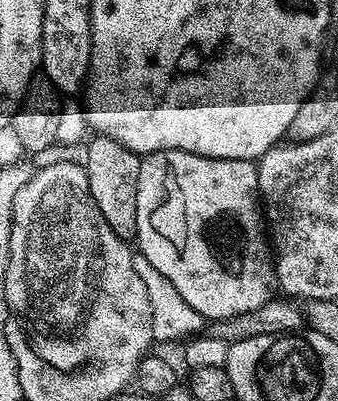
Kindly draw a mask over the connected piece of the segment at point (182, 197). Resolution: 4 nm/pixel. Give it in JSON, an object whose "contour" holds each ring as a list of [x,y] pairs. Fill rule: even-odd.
{"contour":[[[157,150],[155,154],[148,154],[142,158],[140,164],[140,184],[136,188],[136,228],[138,229],[137,249],[146,257],[148,264],[160,272],[160,276],[168,276],[172,288],[200,312],[203,320],[225,320],[239,318],[246,312],[256,312],[276,294],[276,275],[274,273],[274,260],[272,246],[268,241],[268,230],[264,225],[264,210],[260,205],[258,193],[258,167],[248,158],[205,158],[192,152],[183,150]]]}

